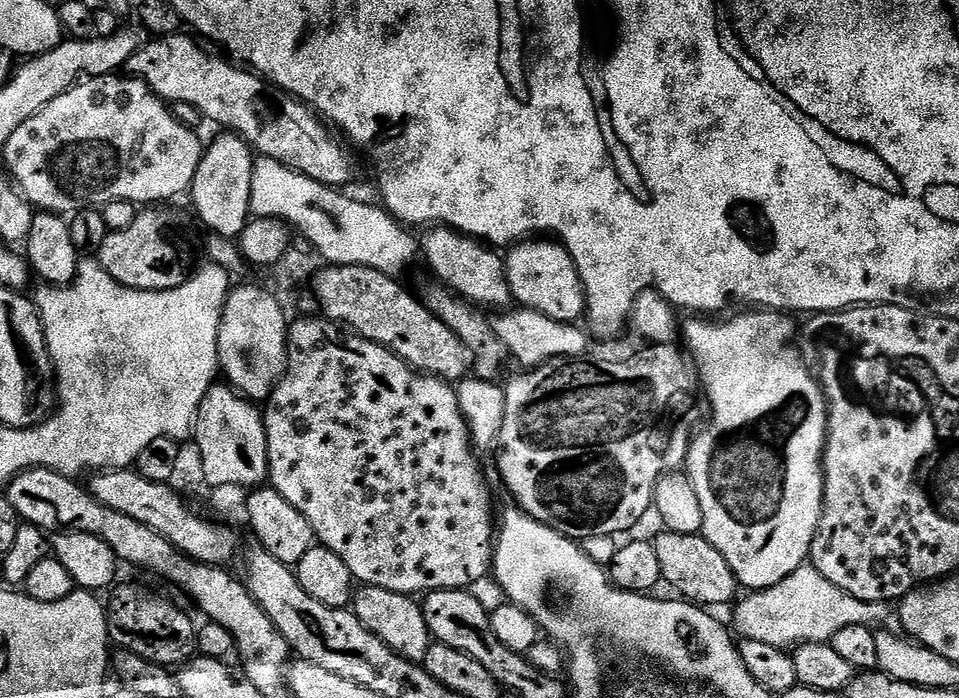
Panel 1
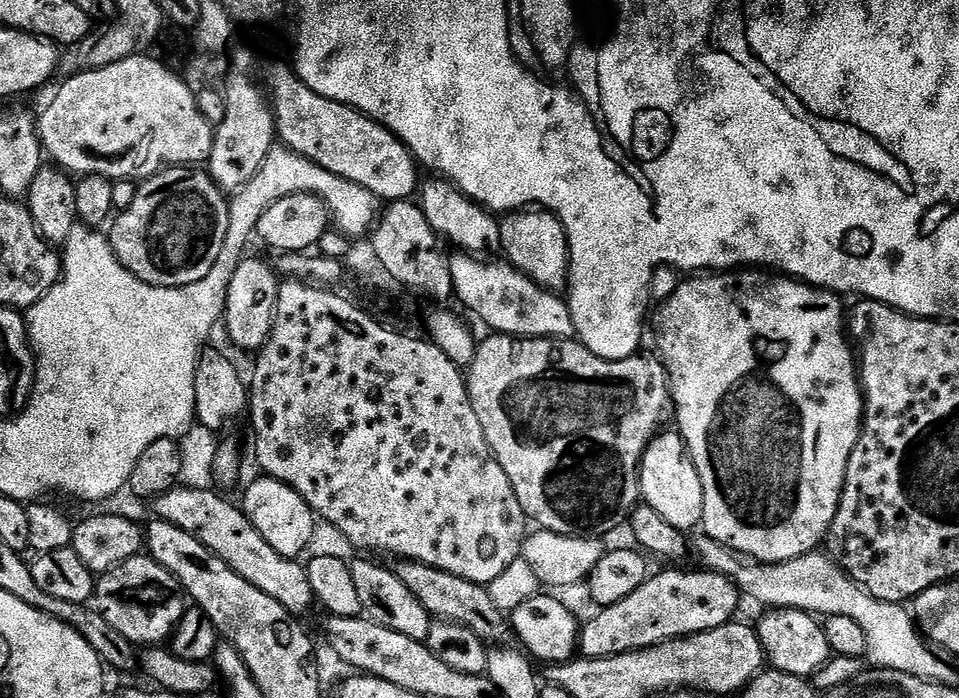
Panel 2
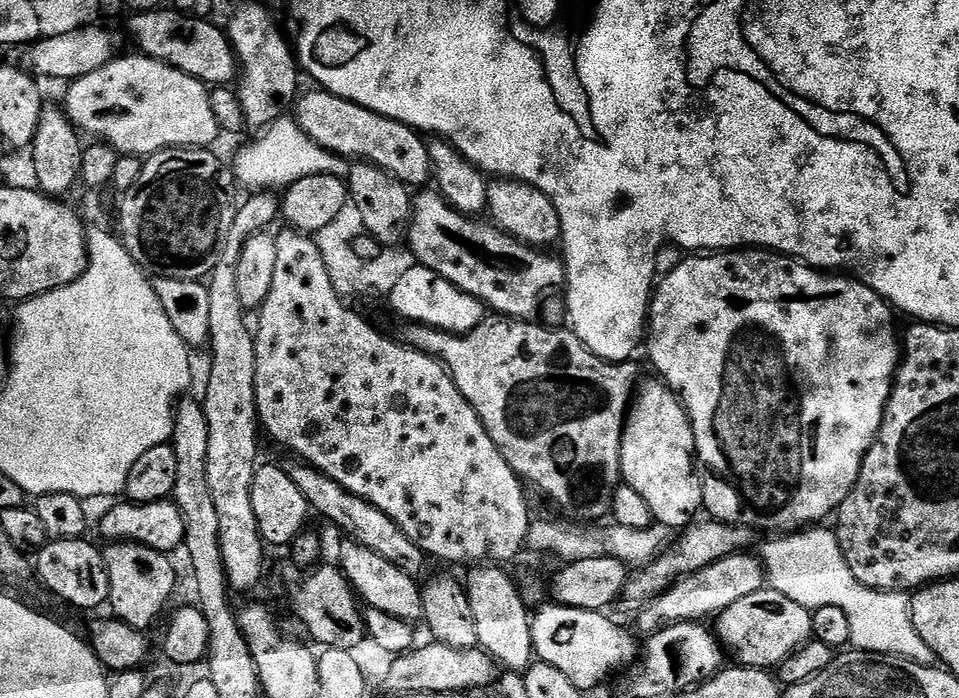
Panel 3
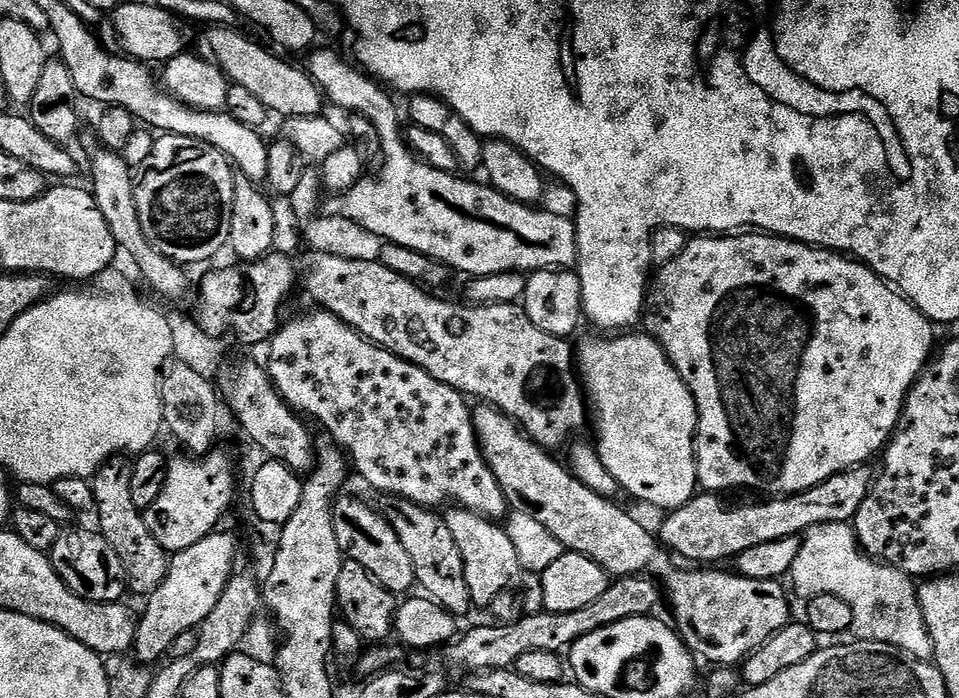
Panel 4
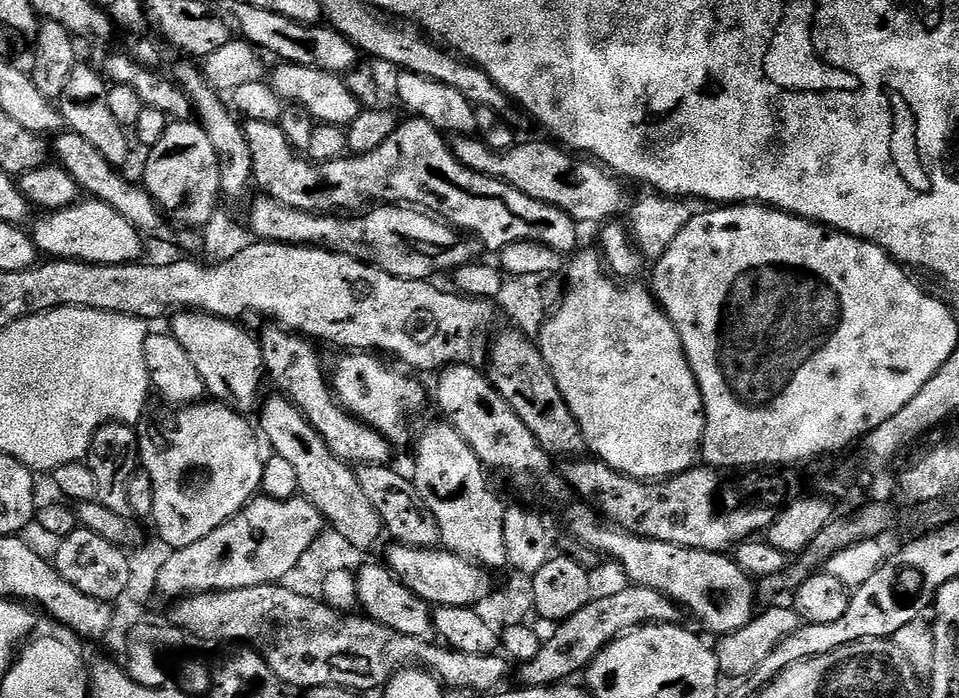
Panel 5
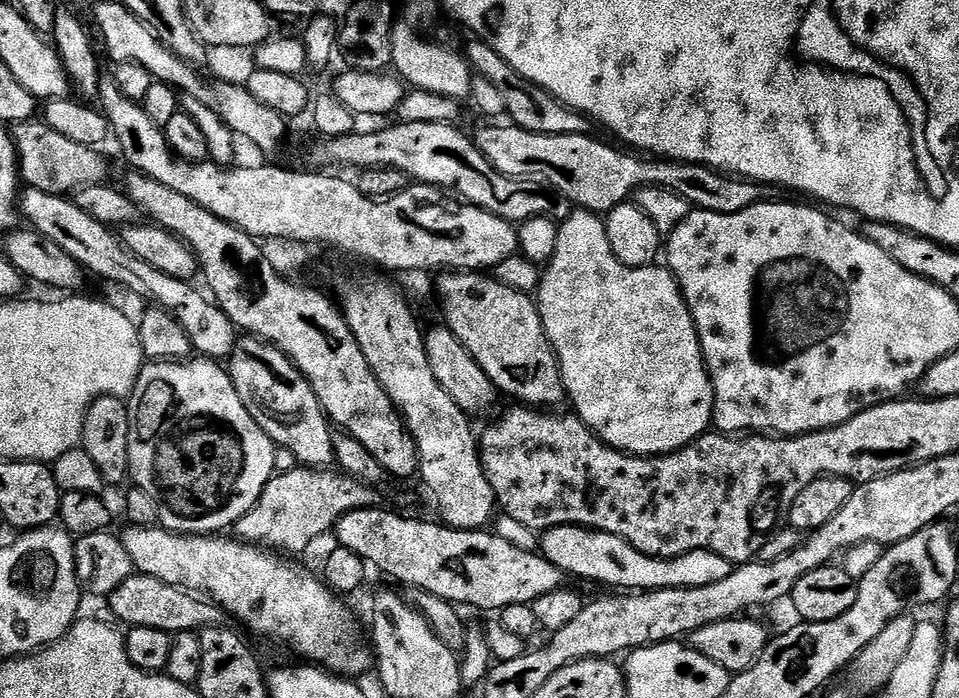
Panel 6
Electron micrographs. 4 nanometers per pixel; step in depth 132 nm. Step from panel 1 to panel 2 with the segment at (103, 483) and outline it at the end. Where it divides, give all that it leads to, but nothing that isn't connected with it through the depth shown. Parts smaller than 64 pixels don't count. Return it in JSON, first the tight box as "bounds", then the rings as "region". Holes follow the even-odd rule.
{"bounds":[154,486,314,614],"region":[[[177,486],[166,494],[155,497],[154,504],[155,515],[159,519],[173,523],[193,535],[198,542],[202,542],[202,546],[222,558],[222,562],[226,562],[226,566],[230,566],[234,574],[246,578],[250,586],[258,586],[262,594],[270,594],[270,598],[282,602],[286,610],[301,614],[314,604],[307,567],[299,559],[291,560],[278,554],[278,550],[274,550],[274,546],[270,546],[270,542],[266,542],[266,538],[262,538],[262,534],[254,530],[243,507],[236,505],[235,508],[226,497],[219,496],[216,490]]]}

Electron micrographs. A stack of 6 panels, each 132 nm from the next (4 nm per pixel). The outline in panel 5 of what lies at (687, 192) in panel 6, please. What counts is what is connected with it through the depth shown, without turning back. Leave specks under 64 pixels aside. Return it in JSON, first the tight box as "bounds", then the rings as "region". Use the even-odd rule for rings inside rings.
{"bounds":[450,134,626,226],"region":[[[456,134],[451,137],[450,147],[454,158],[458,158],[458,162],[466,166],[466,170],[474,170],[495,180],[503,180],[504,183],[522,190],[522,194],[538,198],[538,202],[546,202],[562,210],[581,225],[600,226],[605,222],[615,221],[616,215],[620,211],[621,215],[626,208],[623,188],[625,185],[599,163],[581,158],[555,142],[547,143],[543,144],[540,140],[532,140],[529,144],[520,142],[507,152],[495,152],[479,138],[473,138],[468,134]]]}

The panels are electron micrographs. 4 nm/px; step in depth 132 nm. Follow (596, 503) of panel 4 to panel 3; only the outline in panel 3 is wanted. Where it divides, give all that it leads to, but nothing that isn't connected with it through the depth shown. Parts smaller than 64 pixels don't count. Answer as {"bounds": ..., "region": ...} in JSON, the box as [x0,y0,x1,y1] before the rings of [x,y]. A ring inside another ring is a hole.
{"bounds":[714,586,813,670],"region":[[[765,586],[719,612],[714,631],[725,653],[731,659],[733,656],[737,665],[776,670],[790,654],[813,639],[812,612],[786,598],[786,594],[778,594],[778,590]]]}

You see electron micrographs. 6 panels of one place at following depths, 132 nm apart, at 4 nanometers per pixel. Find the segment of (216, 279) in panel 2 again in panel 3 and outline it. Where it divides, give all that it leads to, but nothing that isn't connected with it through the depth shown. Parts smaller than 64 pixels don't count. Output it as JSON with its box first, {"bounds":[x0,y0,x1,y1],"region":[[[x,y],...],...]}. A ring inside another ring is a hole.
{"bounds":[234,114,351,190],"region":[[[288,114],[281,116],[259,135],[262,137],[249,147],[244,146],[239,150],[234,160],[234,174],[242,185],[250,188],[248,190],[284,190],[288,185],[309,177],[310,174],[328,173],[343,180],[347,179],[351,163],[345,157],[318,144],[304,131],[295,117],[290,117]]]}

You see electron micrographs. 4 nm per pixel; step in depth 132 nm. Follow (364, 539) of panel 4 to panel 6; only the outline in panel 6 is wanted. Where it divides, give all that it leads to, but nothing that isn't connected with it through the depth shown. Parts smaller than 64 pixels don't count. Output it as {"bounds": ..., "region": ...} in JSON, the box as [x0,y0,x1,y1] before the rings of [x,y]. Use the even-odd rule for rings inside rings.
{"bounds":[226,334,334,470],"region":[[[244,334],[237,339],[226,367],[229,378],[234,382],[234,390],[238,390],[238,398],[242,398],[246,410],[250,410],[250,418],[262,426],[277,448],[292,451],[297,465],[306,468],[324,470],[333,463],[334,432],[330,421],[324,415],[310,382],[296,369],[286,353],[279,352],[265,340]]]}

